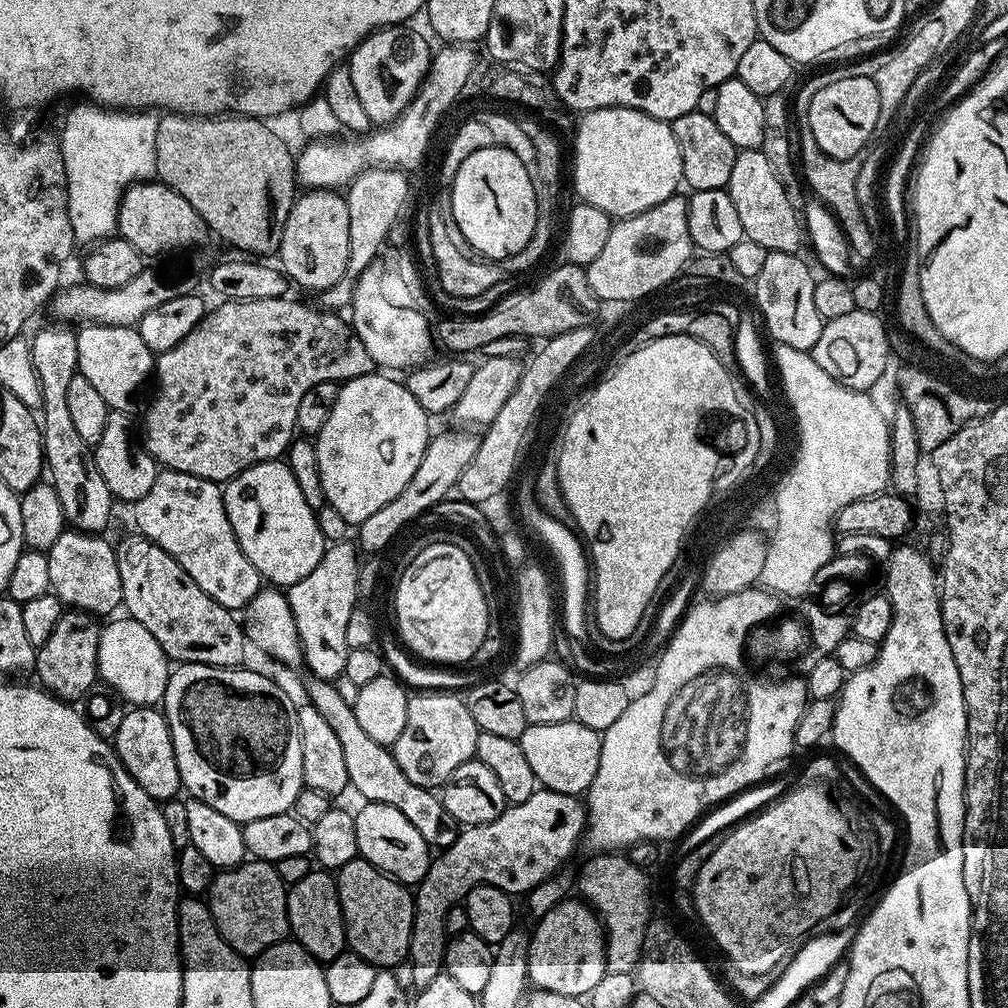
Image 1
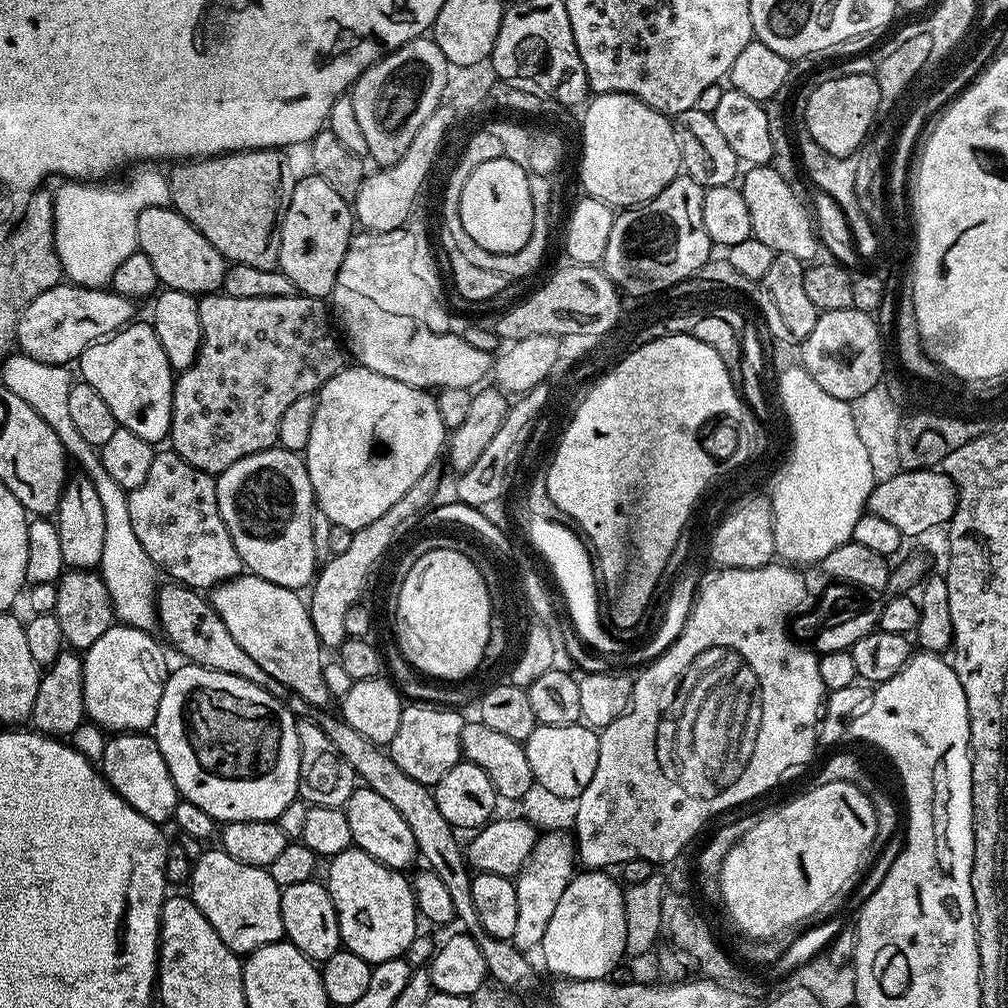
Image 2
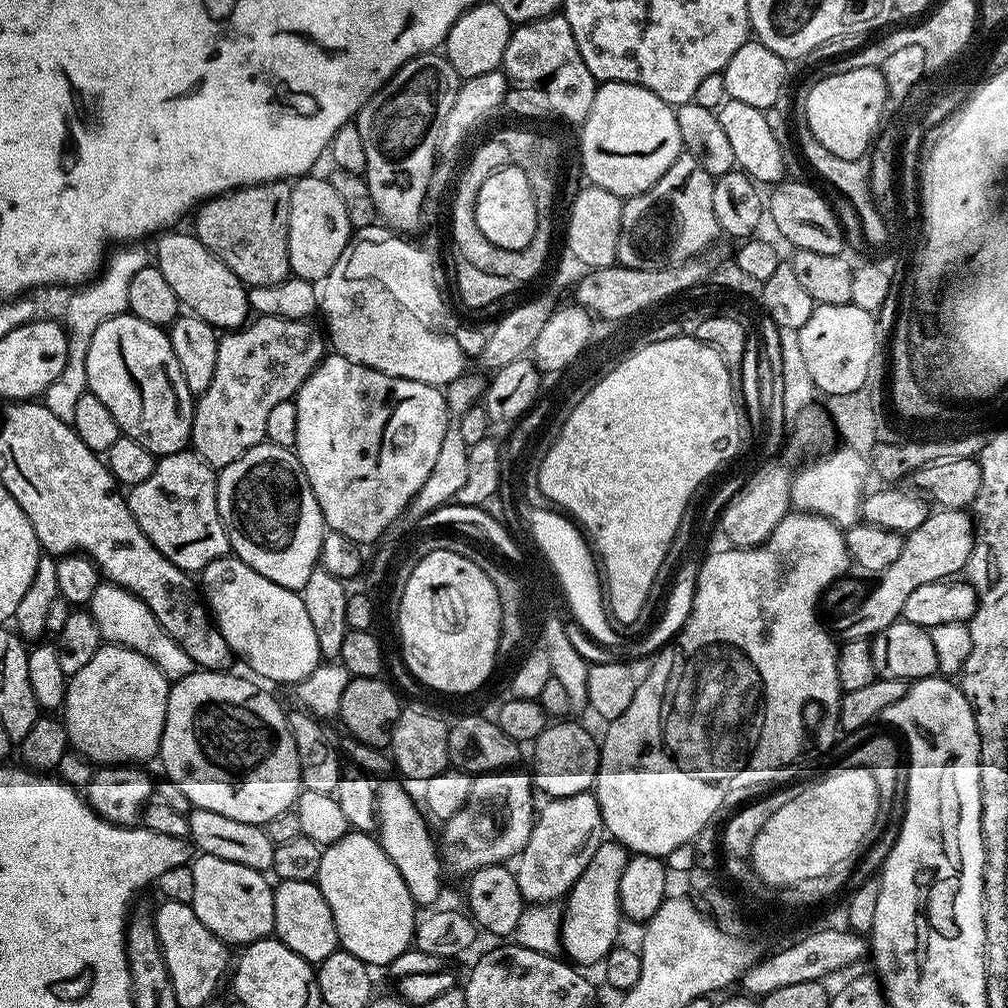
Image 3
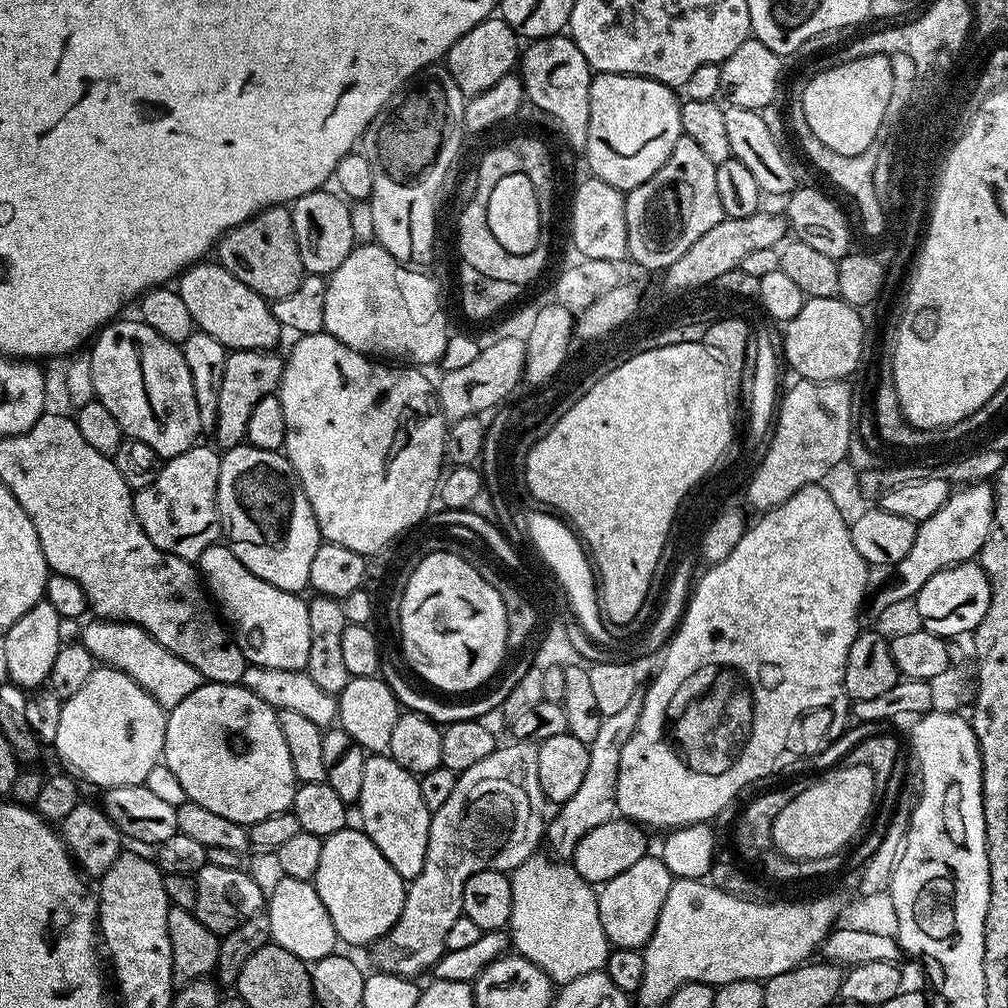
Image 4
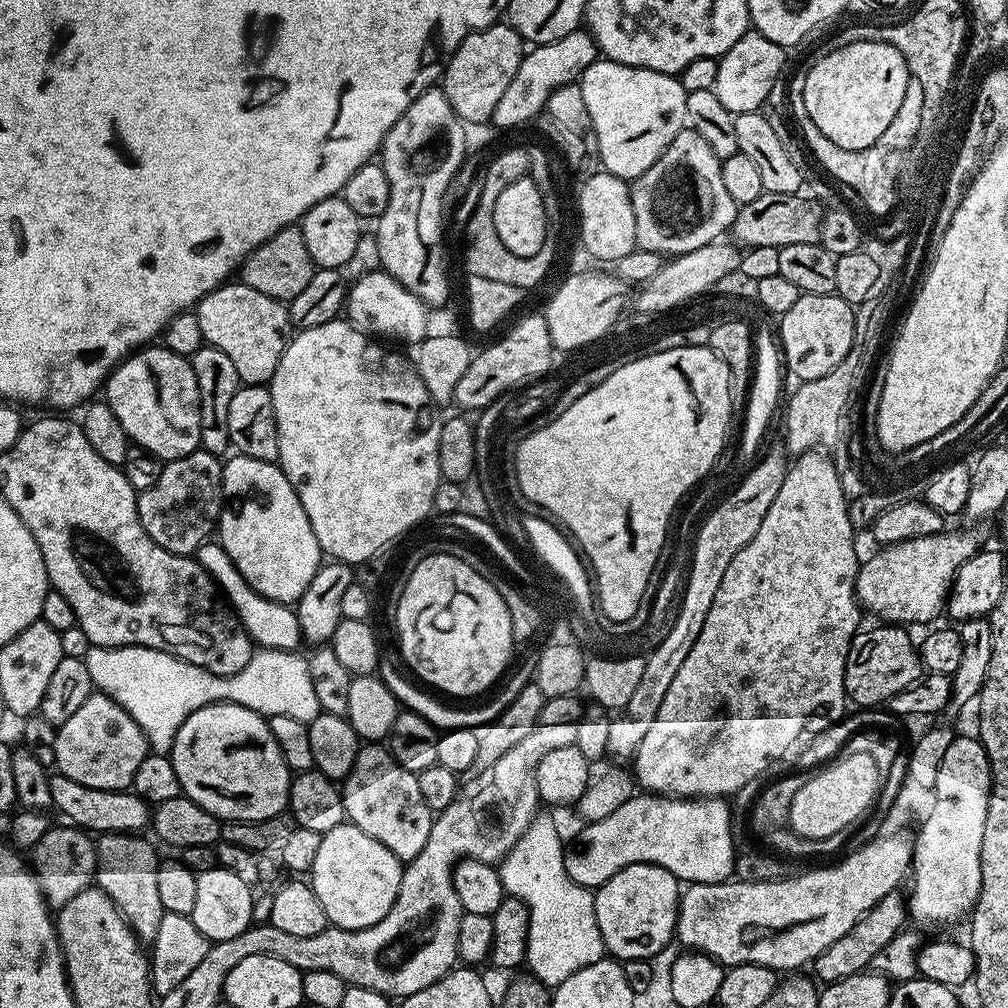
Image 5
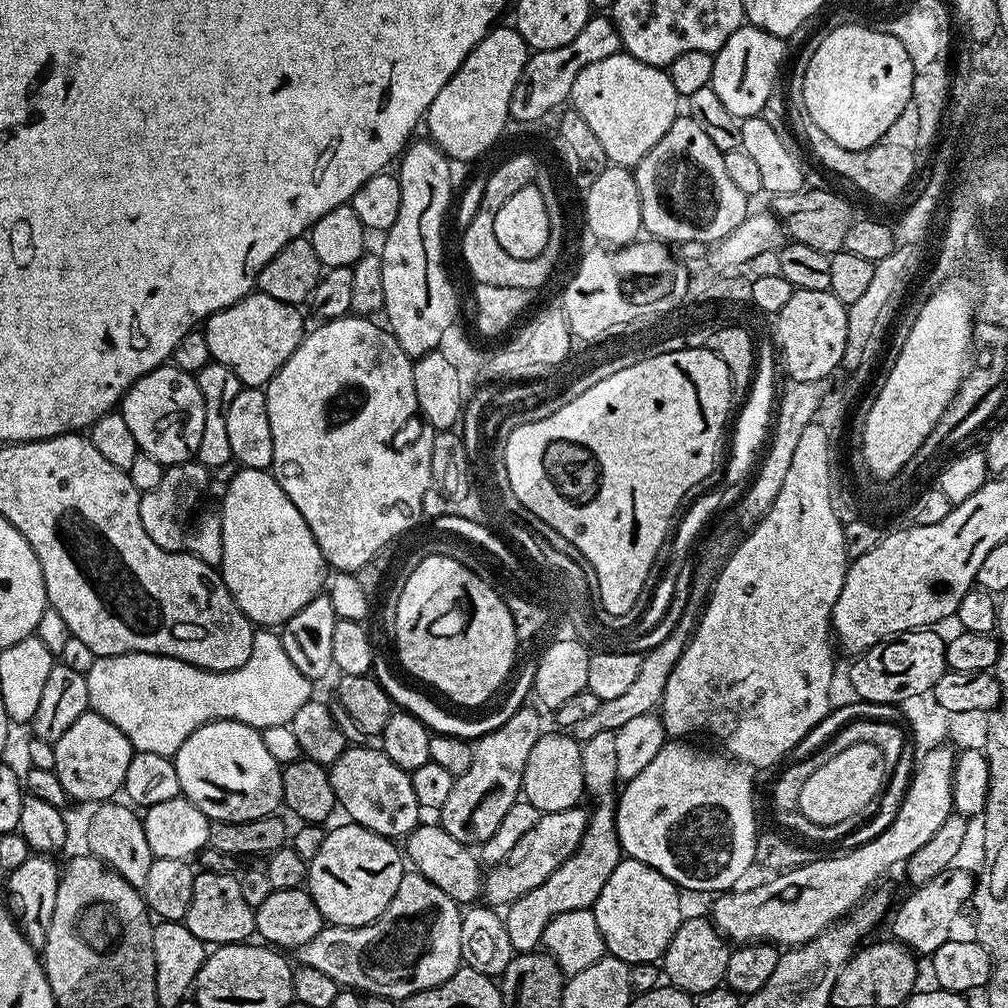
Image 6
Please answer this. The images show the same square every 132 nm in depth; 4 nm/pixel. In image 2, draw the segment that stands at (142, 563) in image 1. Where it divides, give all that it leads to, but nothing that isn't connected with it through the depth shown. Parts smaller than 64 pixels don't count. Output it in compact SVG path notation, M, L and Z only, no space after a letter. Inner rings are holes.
M168 582L164 589L157 591L154 596L157 608L157 623L163 628L167 638L173 646L191 663L201 668L216 669L219 672L232 673L235 676L246 678L255 685L262 686L271 696L283 697L285 688L282 682L270 678L263 670L231 637L221 616L204 600L199 591L193 590L179 582Z

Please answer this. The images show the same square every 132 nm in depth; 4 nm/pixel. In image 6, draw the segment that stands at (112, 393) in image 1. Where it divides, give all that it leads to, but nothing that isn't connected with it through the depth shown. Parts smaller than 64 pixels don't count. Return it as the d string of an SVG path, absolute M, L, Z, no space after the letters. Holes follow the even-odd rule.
M169 362L138 378L134 386L120 401L118 410L126 418L138 442L141 452L150 454L162 465L187 464L195 457L198 441L202 439L202 422L206 422L206 410L202 402L202 390L198 390L195 375L183 372Z

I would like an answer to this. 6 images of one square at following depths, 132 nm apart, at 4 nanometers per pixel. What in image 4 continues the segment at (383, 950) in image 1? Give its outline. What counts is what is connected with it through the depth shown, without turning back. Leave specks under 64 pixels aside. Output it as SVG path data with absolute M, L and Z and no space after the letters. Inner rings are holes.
M346 826L334 834L323 837L324 845L322 846L322 859L318 862L318 874L314 881L318 890L318 898L322 898L322 903L326 910L330 910L330 922L334 922L334 930L341 941L348 944L365 944L371 946L385 936L388 931L398 922L402 914L404 905L404 894L406 891L406 882L382 858L382 850L374 846L374 842L359 827Z

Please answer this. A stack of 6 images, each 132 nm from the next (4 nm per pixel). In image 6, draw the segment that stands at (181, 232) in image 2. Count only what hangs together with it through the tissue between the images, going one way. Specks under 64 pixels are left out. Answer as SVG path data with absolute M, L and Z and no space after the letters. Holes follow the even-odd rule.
M249 292L229 308L218 310L204 321L202 331L210 345L213 361L234 370L243 387L264 388L306 335L300 311L297 305L278 302L278 298L270 298L265 292Z

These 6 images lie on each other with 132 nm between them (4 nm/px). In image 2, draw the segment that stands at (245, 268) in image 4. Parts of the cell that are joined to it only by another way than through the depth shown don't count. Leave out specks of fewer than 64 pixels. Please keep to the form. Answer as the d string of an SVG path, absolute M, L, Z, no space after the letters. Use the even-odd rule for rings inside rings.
M250 148L247 152L226 152L223 156L188 158L167 169L168 185L172 191L171 207L200 231L202 238L224 256L225 261L270 270L278 265L278 229L285 196L292 191L294 176L284 169L279 151L271 148Z

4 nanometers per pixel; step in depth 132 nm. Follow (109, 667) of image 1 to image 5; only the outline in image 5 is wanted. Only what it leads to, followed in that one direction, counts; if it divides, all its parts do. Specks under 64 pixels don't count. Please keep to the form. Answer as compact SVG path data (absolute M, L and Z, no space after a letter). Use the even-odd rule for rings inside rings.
M96 690L78 706L76 713L56 729L56 763L59 775L74 778L82 786L94 786L98 790L122 792L132 788L134 774L142 766L142 758L150 754L144 731L126 714L116 700Z

